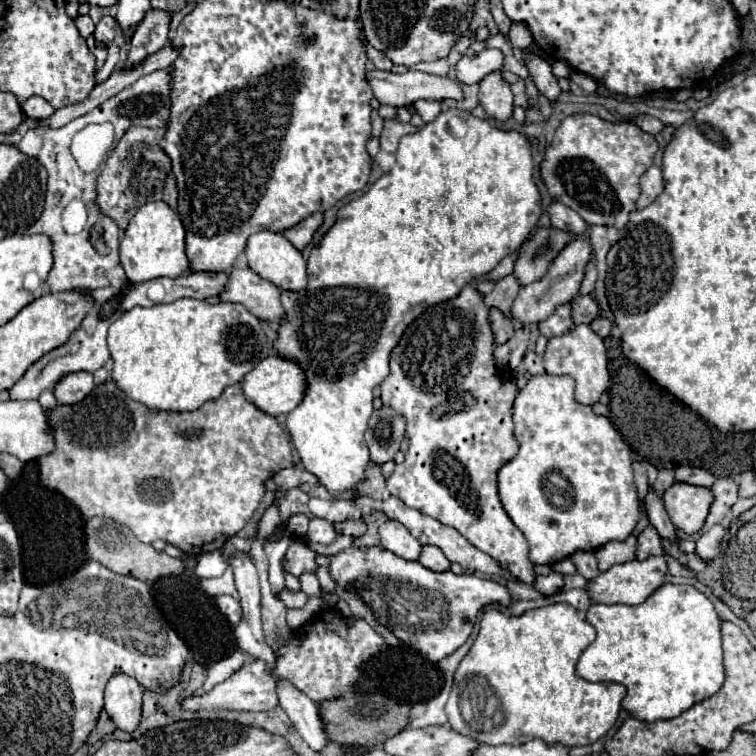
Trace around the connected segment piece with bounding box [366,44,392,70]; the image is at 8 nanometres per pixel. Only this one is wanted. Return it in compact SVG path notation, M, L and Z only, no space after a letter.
M366 44L366 54L378 70L392 70L392 60L386 58L384 54L380 54L380 50L374 50L370 44Z

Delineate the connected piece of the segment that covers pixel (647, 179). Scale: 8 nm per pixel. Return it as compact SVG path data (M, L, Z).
M650 166L640 178L640 188L642 188L642 192L638 198L638 208L642 210L642 208L650 206L658 198L658 194L664 190L662 170L658 166Z

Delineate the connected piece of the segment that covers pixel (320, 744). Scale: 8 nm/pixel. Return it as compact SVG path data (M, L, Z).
M284 678L276 682L276 694L280 698L280 706L292 720L298 734L306 740L306 744L316 752L322 750L328 744L328 736L318 714L318 704L312 702L304 692L296 690L296 686L292 686Z

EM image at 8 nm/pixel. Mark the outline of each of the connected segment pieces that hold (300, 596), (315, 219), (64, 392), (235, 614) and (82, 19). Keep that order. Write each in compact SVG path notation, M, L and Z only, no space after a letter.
M284 588L280 592L280 600L286 604L286 608L304 608L308 596L304 592L290 592Z
M316 212L316 214L312 214L312 216L304 218L302 222L298 222L296 226L284 230L284 236L286 236L298 250L302 250L302 248L312 240L312 234L316 232L316 228L318 228L320 224L322 224L322 214Z
M90 372L64 374L54 386L54 398L58 404L76 404L94 390L94 378Z
M216 596L214 598L216 606L220 608L220 612L228 618L228 622L234 626L236 622L240 622L240 604L232 598L232 596Z
M86 14L86 16L76 16L76 28L78 28L78 32L80 32L80 36L84 36L84 38L88 38L92 32L94 32L94 22L92 22L92 18Z

